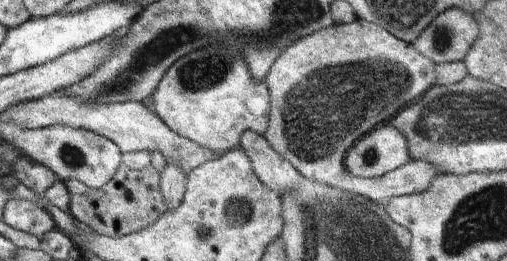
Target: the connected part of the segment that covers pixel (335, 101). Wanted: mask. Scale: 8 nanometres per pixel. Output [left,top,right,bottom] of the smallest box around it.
[263,20,441,207]

